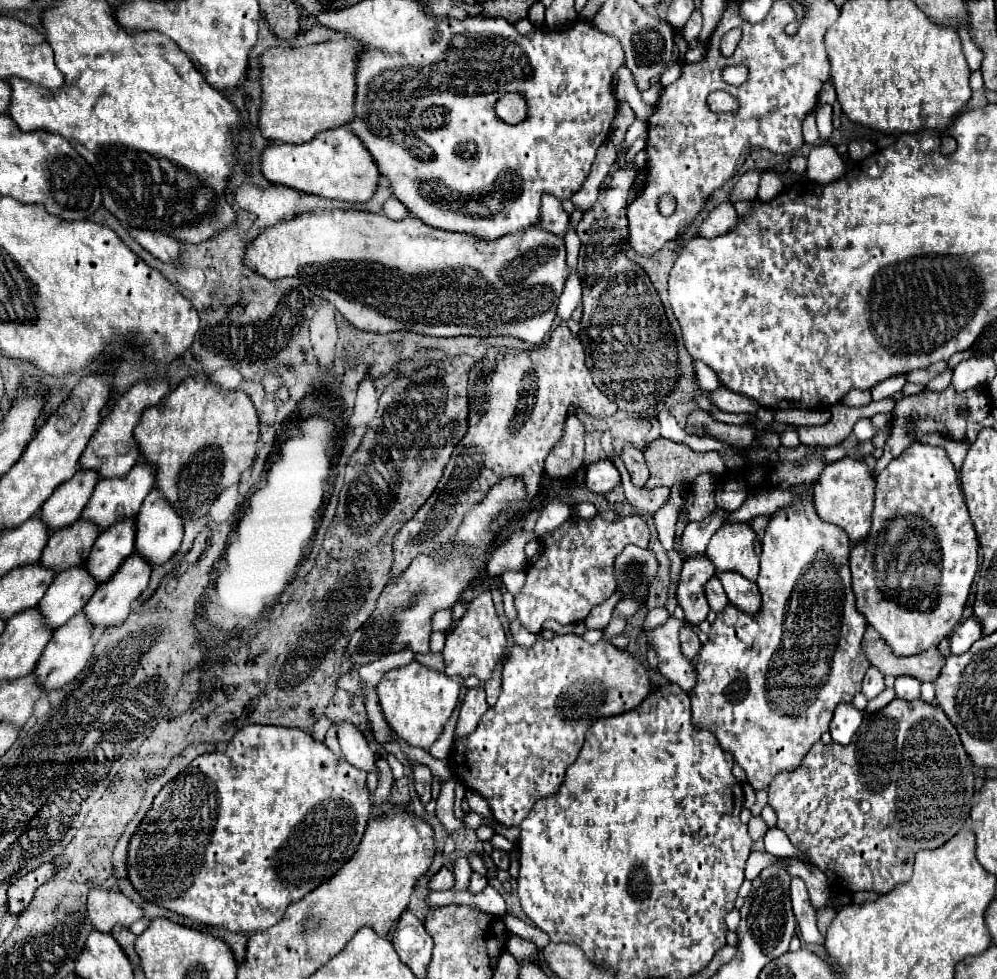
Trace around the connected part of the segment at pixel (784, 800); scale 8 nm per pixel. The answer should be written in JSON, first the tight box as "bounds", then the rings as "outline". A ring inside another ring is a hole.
{"bounds":[769,699,975,895],"outline":[[[893,699],[887,707],[879,709],[873,715],[867,715],[853,739],[853,743],[849,745],[839,745],[839,743],[815,743],[811,747],[811,751],[805,755],[801,767],[797,767],[795,771],[785,771],[781,775],[777,775],[777,779],[769,785],[769,805],[775,809],[777,813],[777,827],[783,829],[789,837],[789,841],[801,851],[805,853],[807,861],[815,867],[819,867],[829,881],[841,881],[841,883],[829,883],[831,889],[835,893],[857,893],[857,891],[875,891],[879,895],[885,895],[887,891],[895,889],[897,885],[905,883],[911,873],[913,873],[913,857],[917,851],[921,849],[937,849],[941,845],[945,845],[965,823],[965,819],[969,817],[971,811],[971,803],[973,803],[973,783],[975,783],[975,767],[969,759],[969,755],[965,755],[963,745],[959,741],[957,729],[951,725],[951,721],[947,719],[947,715],[939,709],[933,707],[931,703],[925,703],[921,699],[917,701],[903,701],[903,699]]]}

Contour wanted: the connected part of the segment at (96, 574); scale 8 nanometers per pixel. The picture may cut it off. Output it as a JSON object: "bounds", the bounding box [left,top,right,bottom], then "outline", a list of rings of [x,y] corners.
{"bounds":[85,519,133,585],"outline":[[[133,519],[129,523],[117,523],[113,531],[101,531],[85,561],[85,569],[97,585],[103,585],[123,565],[129,553],[133,553]]]}

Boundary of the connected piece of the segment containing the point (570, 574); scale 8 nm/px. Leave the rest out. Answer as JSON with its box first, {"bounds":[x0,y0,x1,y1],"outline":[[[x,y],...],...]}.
{"bounds":[515,515,649,633],"outline":[[[599,515],[591,521],[565,521],[559,529],[545,535],[539,541],[539,557],[535,557],[525,569],[525,587],[515,597],[517,619],[521,625],[531,633],[539,633],[547,619],[561,625],[581,623],[595,605],[613,595],[617,585],[613,575],[613,559],[631,543],[647,549],[649,525],[641,515],[629,515],[613,523],[601,519]]]}

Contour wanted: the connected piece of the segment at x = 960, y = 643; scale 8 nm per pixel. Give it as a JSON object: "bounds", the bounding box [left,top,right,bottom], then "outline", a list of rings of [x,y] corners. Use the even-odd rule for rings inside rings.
{"bounds":[949,617,981,655],"outline":[[[969,617],[963,625],[955,629],[955,633],[949,637],[951,641],[951,655],[963,655],[969,651],[969,647],[981,637],[981,625],[977,619]]]}

